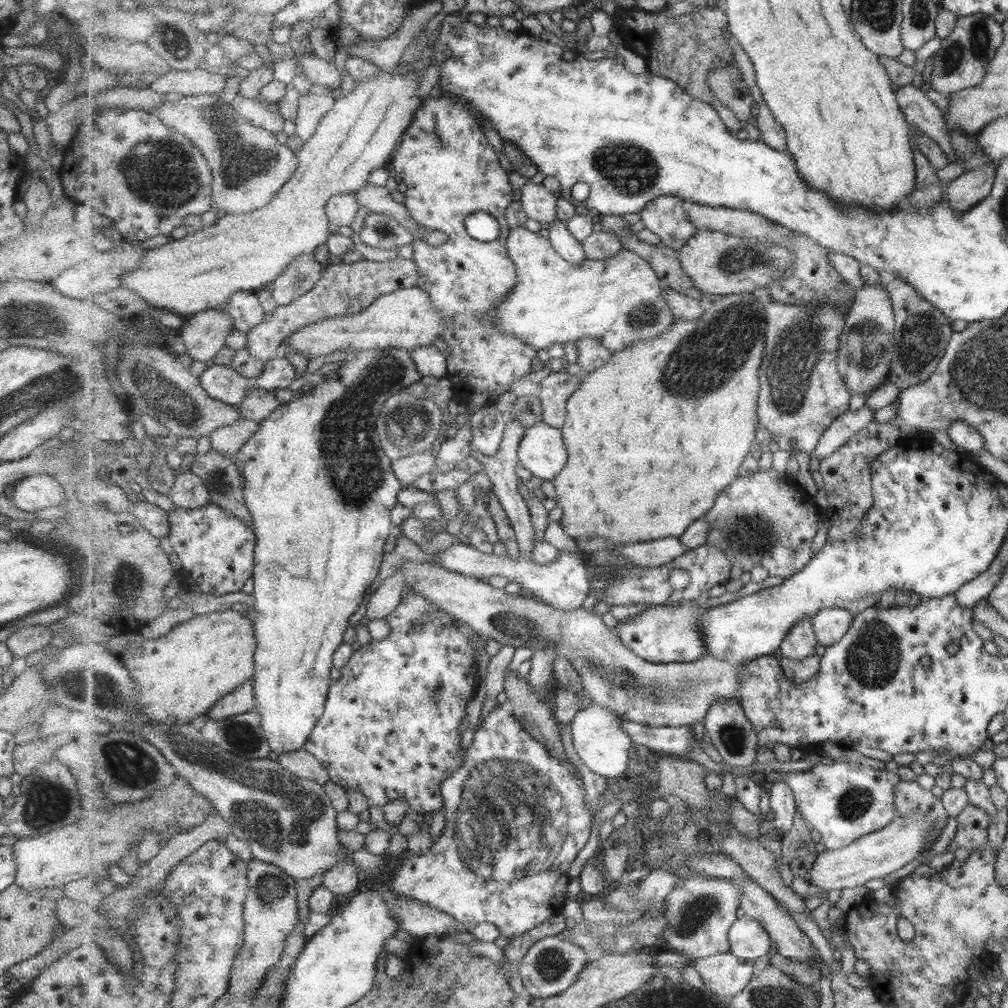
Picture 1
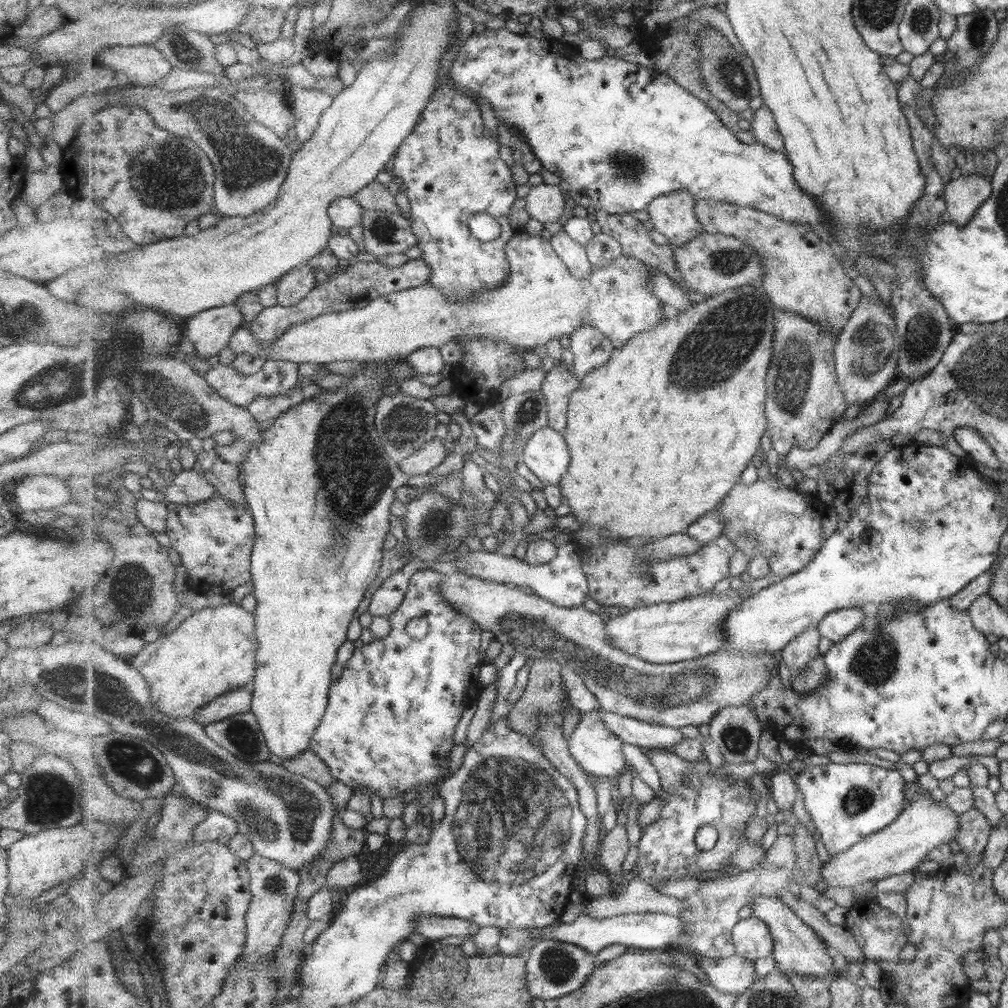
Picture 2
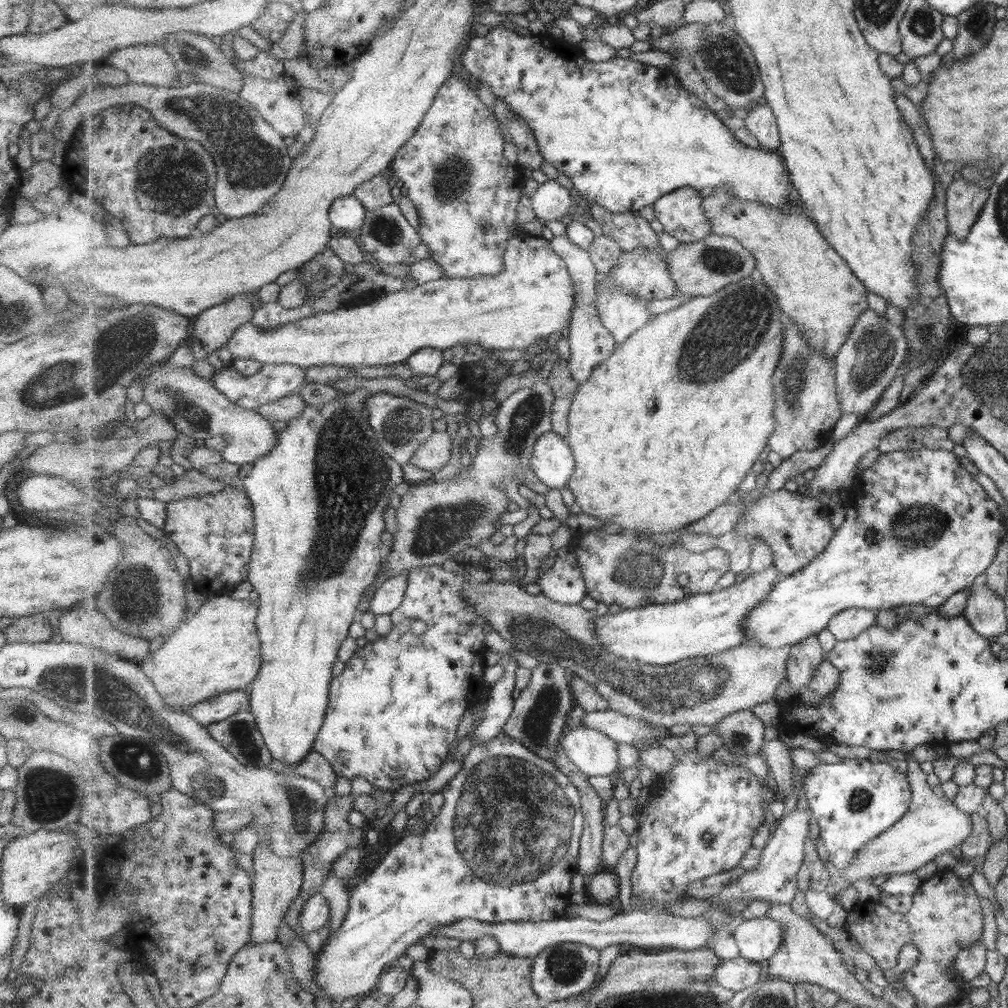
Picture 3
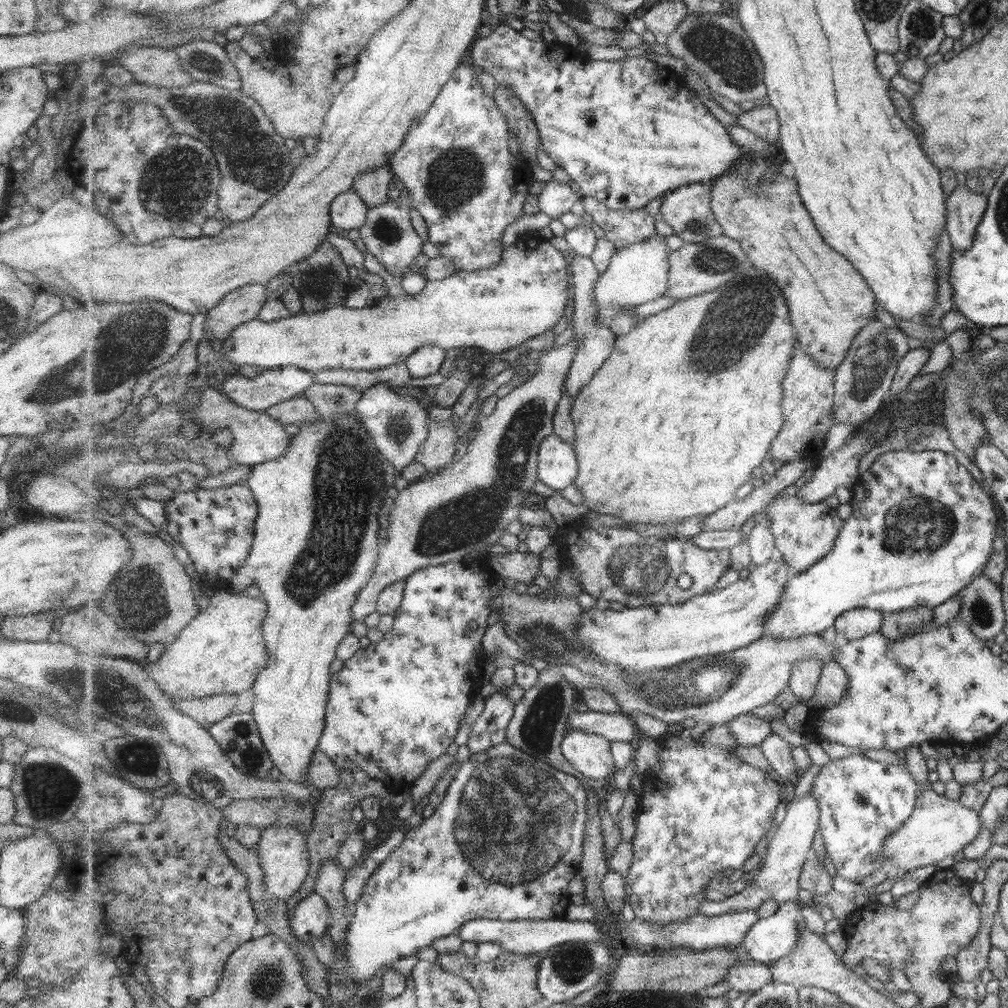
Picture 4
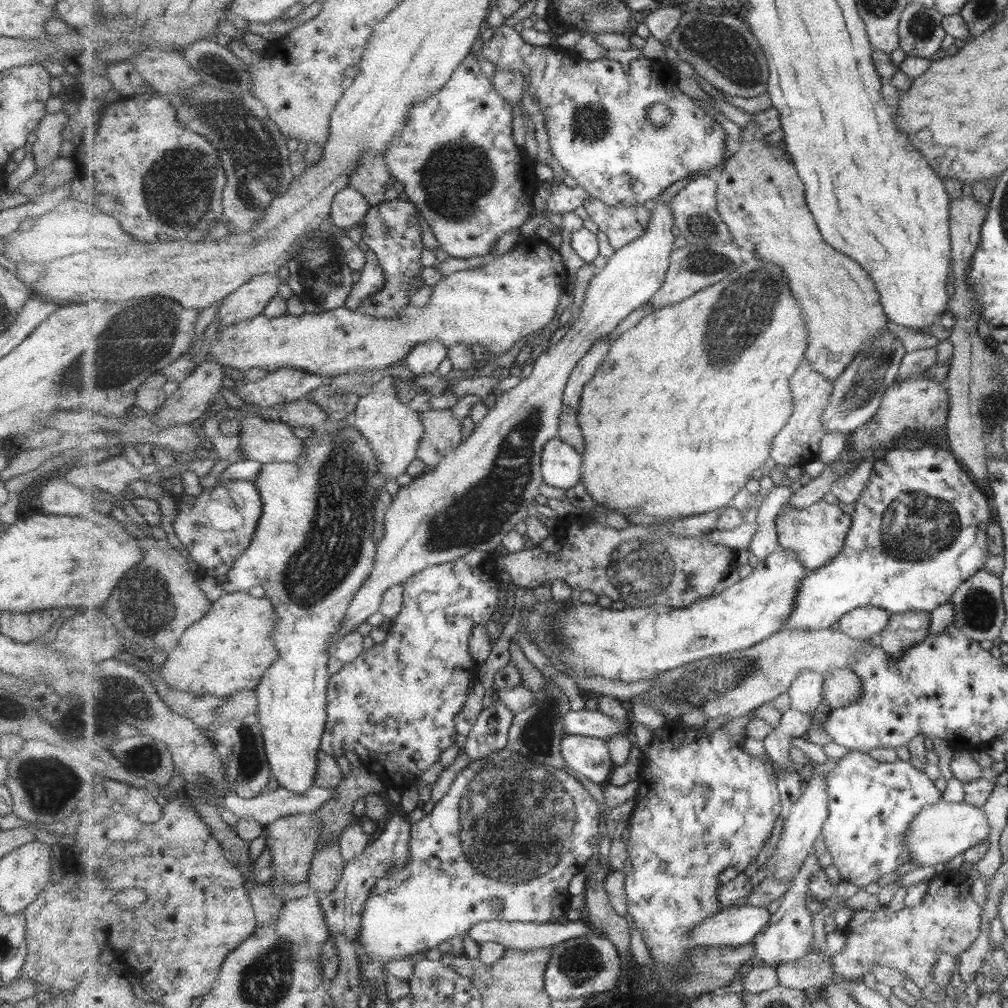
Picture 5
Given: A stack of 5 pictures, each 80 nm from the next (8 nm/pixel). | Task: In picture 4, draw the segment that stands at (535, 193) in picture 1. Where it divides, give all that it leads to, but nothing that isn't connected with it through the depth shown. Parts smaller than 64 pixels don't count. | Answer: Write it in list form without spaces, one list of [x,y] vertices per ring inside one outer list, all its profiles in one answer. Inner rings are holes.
[[[551,178],[542,188],[538,196],[539,212],[548,214],[553,219],[559,219],[562,214],[571,212],[575,202],[582,202],[581,194],[575,194],[571,186],[557,182]]]

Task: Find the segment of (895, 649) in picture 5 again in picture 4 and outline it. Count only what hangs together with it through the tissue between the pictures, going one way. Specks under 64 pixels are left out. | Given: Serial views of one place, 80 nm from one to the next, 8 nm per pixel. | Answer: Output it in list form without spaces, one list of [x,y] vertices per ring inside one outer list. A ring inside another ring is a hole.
[[[924,607],[883,613],[882,628],[879,632],[888,641],[894,641],[901,638],[905,633],[918,631],[925,622],[930,621],[932,621],[931,609]]]

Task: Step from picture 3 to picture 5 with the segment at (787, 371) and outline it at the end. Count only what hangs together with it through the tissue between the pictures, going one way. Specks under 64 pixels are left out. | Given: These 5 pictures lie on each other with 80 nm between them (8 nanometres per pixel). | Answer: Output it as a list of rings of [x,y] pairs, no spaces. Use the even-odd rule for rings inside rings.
[[[806,358],[790,378],[790,385],[794,393],[794,413],[787,426],[775,437],[771,451],[774,462],[786,467],[801,466],[807,464],[807,461],[820,458],[820,444],[827,433],[823,413],[834,393],[834,385],[830,379],[816,371]]]

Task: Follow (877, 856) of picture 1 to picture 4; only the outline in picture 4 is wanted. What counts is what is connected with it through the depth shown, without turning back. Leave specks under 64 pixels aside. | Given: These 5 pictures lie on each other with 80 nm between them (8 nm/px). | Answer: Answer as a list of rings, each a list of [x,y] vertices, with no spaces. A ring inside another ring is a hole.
[[[911,745],[904,753],[904,765],[920,786],[920,793],[910,818],[903,822],[903,826],[899,827],[899,830],[886,836],[880,848],[880,852],[882,852],[881,868],[884,870],[898,868],[900,873],[927,866],[927,864],[935,865],[945,856],[954,855],[978,836],[982,825],[977,810],[971,810],[957,801],[947,801],[945,797],[937,795],[931,789],[931,785],[926,781],[928,772],[926,760],[923,759],[918,745]]]

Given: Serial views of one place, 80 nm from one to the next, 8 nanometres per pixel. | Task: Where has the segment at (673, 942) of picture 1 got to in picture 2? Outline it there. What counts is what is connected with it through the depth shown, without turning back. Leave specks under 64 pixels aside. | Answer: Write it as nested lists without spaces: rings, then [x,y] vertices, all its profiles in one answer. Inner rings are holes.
[[[792,818],[778,824],[777,838],[767,846],[766,859],[755,871],[741,871],[735,875],[705,881],[696,893],[691,893],[685,900],[682,900],[688,904],[679,916],[686,922],[686,937],[678,949],[707,958],[727,958],[736,954],[732,932],[737,923],[737,912],[743,906],[747,906],[755,895],[780,898],[785,891],[789,890],[789,882],[793,880],[798,859],[794,841],[797,824],[799,822]]]

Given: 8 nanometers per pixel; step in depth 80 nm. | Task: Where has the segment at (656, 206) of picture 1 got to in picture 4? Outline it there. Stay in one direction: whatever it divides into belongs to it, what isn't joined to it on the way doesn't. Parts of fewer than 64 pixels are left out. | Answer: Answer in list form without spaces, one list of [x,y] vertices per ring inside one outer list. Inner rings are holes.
[[[693,182],[689,185],[682,185],[679,189],[667,194],[662,202],[659,211],[660,216],[673,228],[675,234],[684,243],[700,243],[723,234],[723,227],[715,218],[715,213],[711,211],[711,202],[713,202],[712,188],[713,182],[710,182],[710,184]]]

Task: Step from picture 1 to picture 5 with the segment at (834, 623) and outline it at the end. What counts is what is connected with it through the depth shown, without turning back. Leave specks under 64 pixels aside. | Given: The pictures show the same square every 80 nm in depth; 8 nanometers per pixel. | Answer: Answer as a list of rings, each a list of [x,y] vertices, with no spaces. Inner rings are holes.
[[[872,605],[860,607],[851,613],[845,614],[839,621],[839,628],[853,638],[862,640],[876,639],[877,634],[889,624],[890,616],[890,612]]]

